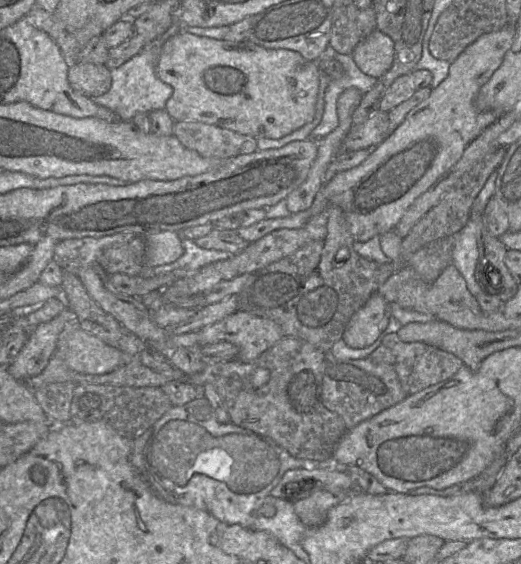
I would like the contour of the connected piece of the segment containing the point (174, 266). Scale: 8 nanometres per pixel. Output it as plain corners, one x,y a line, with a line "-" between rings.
183,238
182,246
184,248
183,255
172,263
158,265
152,268
153,275
162,275
172,272
175,273
177,277
180,277
187,273
197,271
208,264
225,260
231,256
231,254
225,251
201,248
191,239

